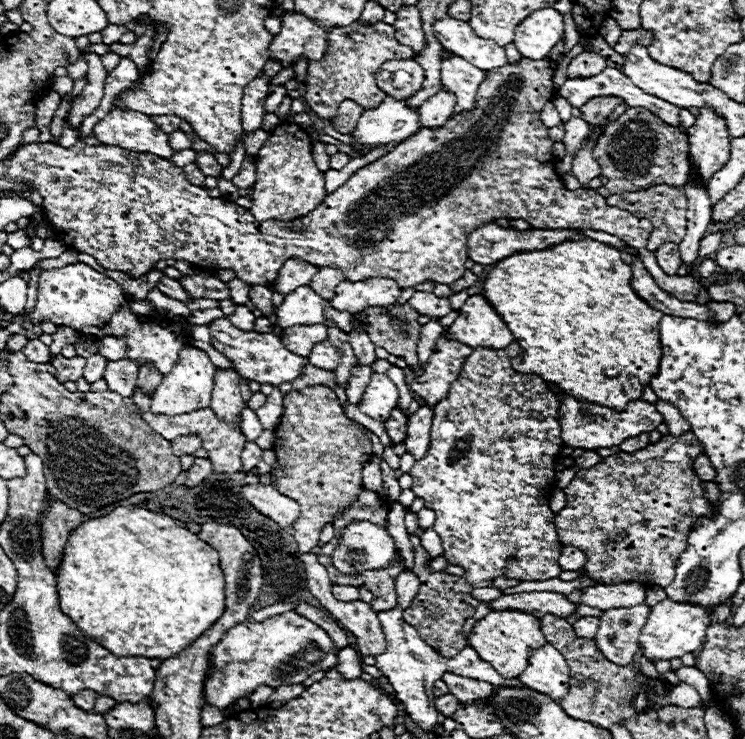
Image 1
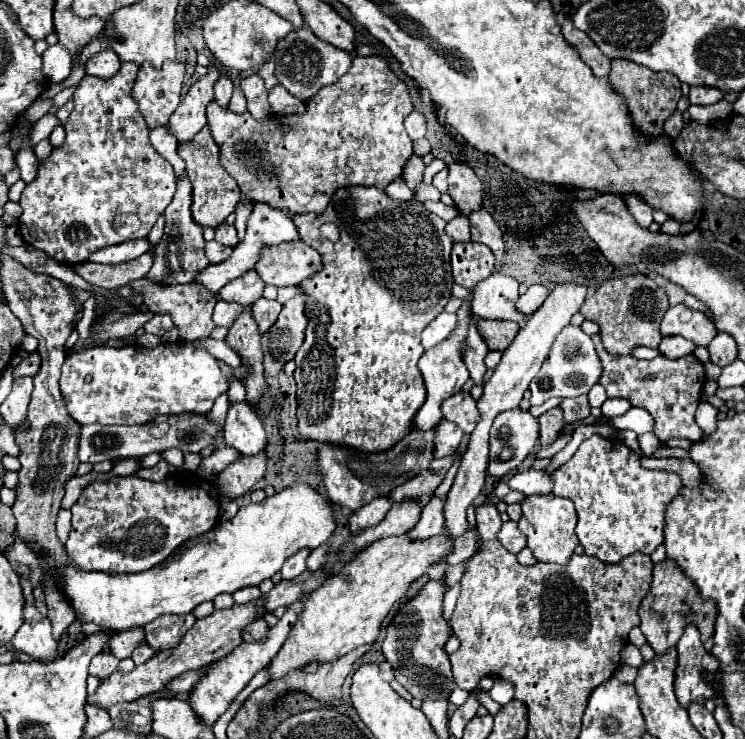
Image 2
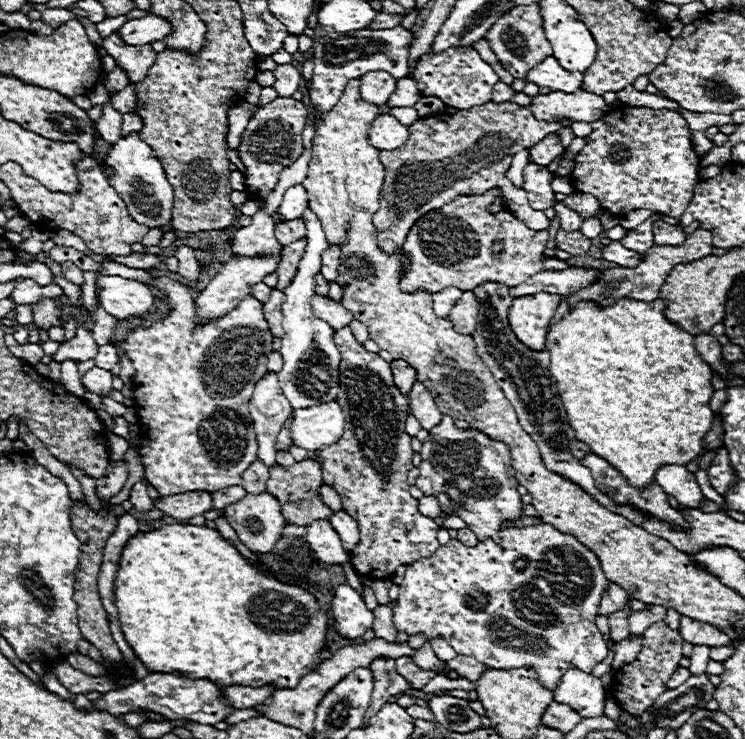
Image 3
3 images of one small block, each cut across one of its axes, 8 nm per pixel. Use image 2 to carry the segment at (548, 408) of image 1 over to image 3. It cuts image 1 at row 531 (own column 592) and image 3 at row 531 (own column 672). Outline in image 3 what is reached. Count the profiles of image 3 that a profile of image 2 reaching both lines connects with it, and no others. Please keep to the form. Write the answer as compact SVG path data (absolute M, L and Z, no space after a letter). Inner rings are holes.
M442 416L442 422L430 430L428 440L422 444L422 464L420 464L420 476L416 480L416 486L426 494L438 498L442 504L442 510L446 514L454 514L462 518L468 528L478 536L478 540L492 538L498 540L498 532L502 528L502 522L514 520L522 514L522 502L520 494L516 492L516 478L514 468L510 466L510 450L502 442L490 440L486 434L478 430L460 430L454 426L450 416Z

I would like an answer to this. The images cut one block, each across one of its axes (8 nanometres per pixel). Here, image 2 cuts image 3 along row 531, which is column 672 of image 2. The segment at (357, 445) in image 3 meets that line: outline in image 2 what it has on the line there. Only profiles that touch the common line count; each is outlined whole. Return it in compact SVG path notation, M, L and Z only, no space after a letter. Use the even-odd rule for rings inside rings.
M598 334L592 336L598 358L602 362L602 376L598 384L606 388L608 398L624 398L632 406L644 408L652 414L654 418L654 434L660 440L670 440L670 438L688 438L692 442L698 442L698 438L704 436L702 428L696 424L694 414L696 408L702 400L702 388L706 382L706 372L704 364L696 360L694 354L682 356L682 358L666 358L666 356L656 356L654 360L638 360L634 356L630 358L614 358L606 354L602 340Z

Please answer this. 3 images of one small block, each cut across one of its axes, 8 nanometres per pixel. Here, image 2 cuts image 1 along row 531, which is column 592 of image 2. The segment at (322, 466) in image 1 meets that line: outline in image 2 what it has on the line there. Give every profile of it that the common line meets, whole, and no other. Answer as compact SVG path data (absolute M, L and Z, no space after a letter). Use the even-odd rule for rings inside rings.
M630 274L630 276L614 276L604 280L594 292L588 294L586 302L580 308L580 314L586 320L592 320L600 326L600 338L608 354L612 356L630 356L636 346L658 348L660 344L660 320L668 310L666 290L648 274Z

